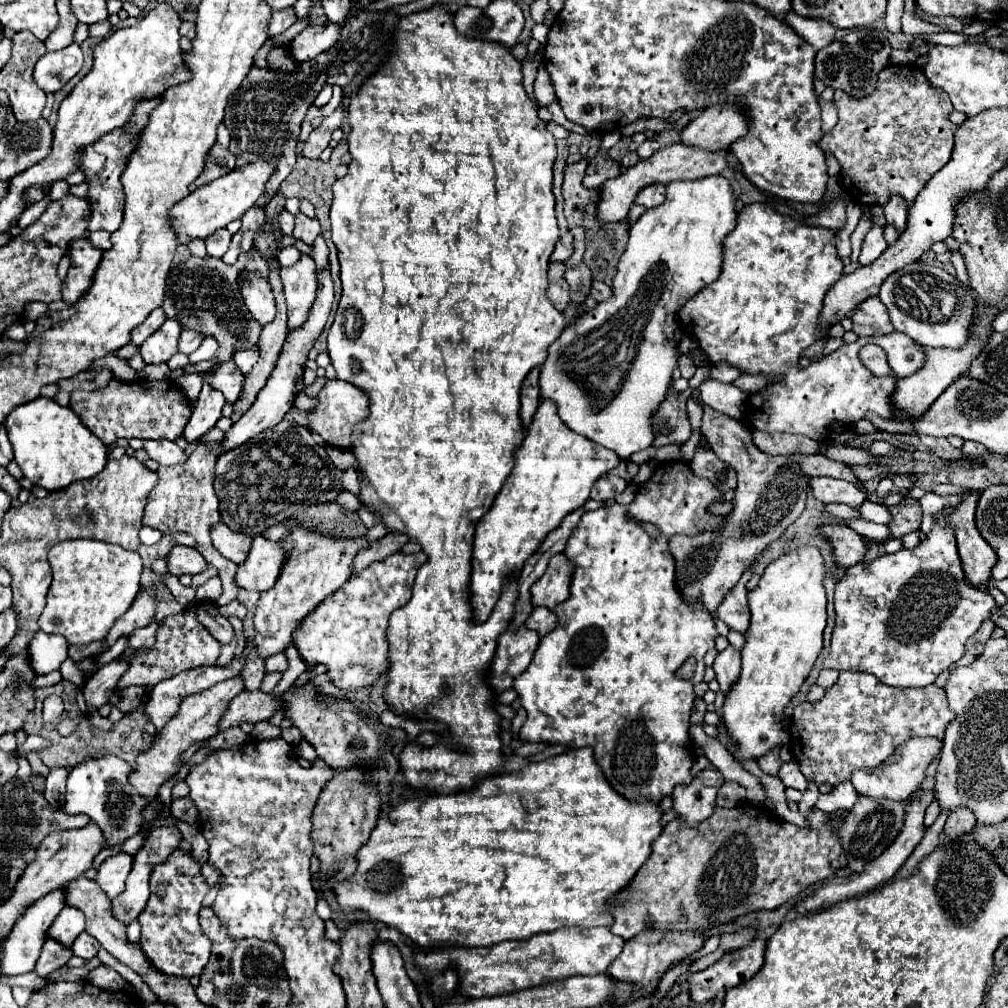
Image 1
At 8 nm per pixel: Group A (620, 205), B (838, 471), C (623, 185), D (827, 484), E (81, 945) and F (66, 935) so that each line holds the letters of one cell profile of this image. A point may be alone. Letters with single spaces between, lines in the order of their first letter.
A C
B
D
E
F

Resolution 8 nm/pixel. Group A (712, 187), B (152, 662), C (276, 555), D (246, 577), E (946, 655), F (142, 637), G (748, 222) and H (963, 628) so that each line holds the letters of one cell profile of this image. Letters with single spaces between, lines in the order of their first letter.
A
B
C D
E H
F
G

